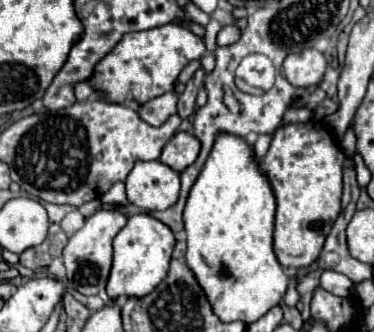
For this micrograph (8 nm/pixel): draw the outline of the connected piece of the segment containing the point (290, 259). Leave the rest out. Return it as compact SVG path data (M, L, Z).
M322 122L286 124L274 132L274 140L270 144L268 154L262 158L260 168L268 176L276 194L278 210L276 210L276 228L274 228L274 252L284 268L304 268L318 258L326 234L330 232L334 220L340 214L342 162L344 162L344 152Z

